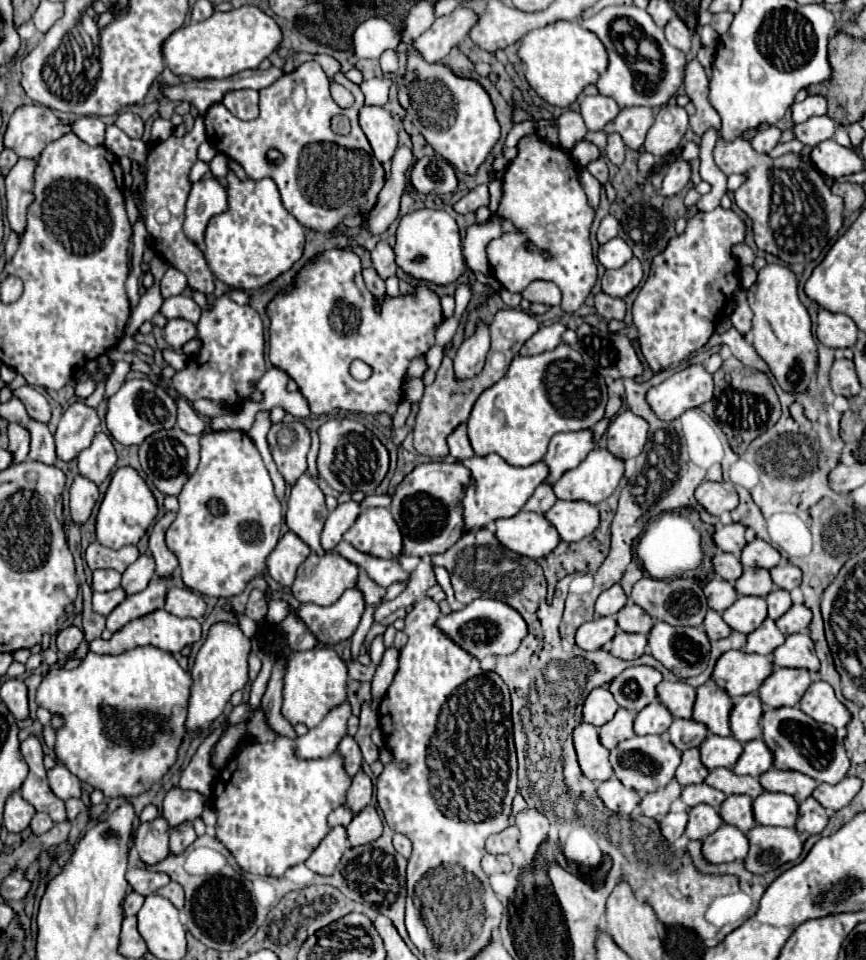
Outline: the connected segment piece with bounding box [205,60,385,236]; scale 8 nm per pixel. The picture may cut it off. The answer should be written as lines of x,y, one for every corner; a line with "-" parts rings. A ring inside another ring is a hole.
309,60
309,62
303,62
299,68
295,68
291,74
281,76
281,80
273,82
269,88
259,90
261,114
255,120
249,120
249,122
239,120
233,114
229,114
229,110
219,102
219,104
213,104
207,110
205,128
207,128
207,142
215,150
219,148
219,152
223,152
231,160
239,162
251,180
263,180
265,176
269,176
277,184
277,188
281,192
283,206
299,220
301,226
311,228
311,230
319,230
319,232
329,232
341,222
341,224
345,224
349,228
349,234
355,236
355,234
363,232
363,214
373,208
373,204
377,200
377,194
379,194
379,190
385,184
385,172
383,172
381,162
373,156
371,146
369,146
369,142
367,142
367,138
361,132
361,126
357,122
359,108
363,106
363,94
361,94
359,86
349,82
343,74
335,76
335,82
343,84
353,94
355,102
353,102
351,108
337,106
337,102
331,98
329,80
327,80
323,68
319,66
319,62
-
299,84
307,92
303,108
297,108
293,104
293,98
291,98
295,86
299,86
-
335,114
345,114
351,120
351,132
347,136
333,134
331,118
-
269,148
277,148
283,154
283,162
279,166
271,166
265,160
265,154
267,154

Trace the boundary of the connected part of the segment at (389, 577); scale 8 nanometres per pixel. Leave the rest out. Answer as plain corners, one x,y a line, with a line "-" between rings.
339,542
337,548
333,548
331,552
337,552
341,556
345,556
345,560
357,564
359,568
363,568
369,578
373,582
377,582
379,586
391,586
393,582
401,582
407,580
407,572
401,570
399,560
381,560
381,558
373,558
369,554
359,552
357,548
353,548
349,542

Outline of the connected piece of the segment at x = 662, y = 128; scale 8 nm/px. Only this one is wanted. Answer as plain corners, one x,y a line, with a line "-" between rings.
677,104
663,106
655,118
655,124
647,132
645,150
651,152
653,156
667,156
669,152
673,152
687,132
689,126
687,118
689,116
681,106

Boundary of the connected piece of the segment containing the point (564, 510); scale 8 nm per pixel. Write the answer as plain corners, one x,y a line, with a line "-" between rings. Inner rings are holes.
557,500
545,518
557,528
561,542
579,542
599,526
599,510
587,502

